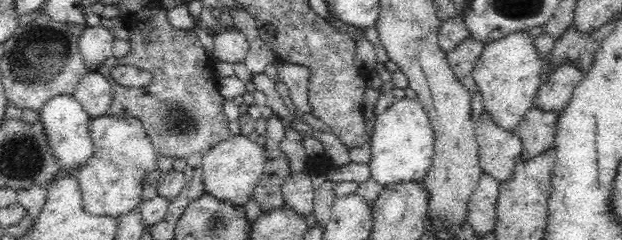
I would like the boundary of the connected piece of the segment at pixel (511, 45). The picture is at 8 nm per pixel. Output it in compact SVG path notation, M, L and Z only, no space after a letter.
M527 30L513 31L486 44L473 69L472 76L484 98L484 110L507 131L517 130L521 118L533 106L542 87L544 70L534 38Z

